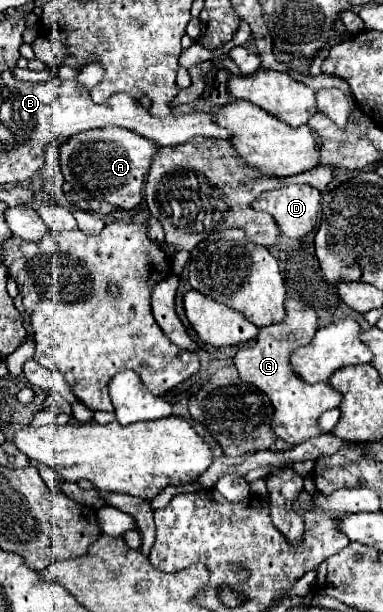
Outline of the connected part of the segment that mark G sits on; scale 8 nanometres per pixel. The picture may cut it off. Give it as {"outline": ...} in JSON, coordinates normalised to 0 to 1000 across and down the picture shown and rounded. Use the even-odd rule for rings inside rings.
{"outline":[[[744,490],[744,523],[734,529],[708,529],[692,536],[676,536],[671,556],[655,565],[629,565],[614,578],[614,598],[624,605],[624,614],[655,627],[666,627],[676,637],[687,637],[713,667],[713,706],[744,719],[749,725],[786,725],[817,712],[833,712],[838,703],[828,696],[828,683],[849,670],[869,670],[890,660],[896,647],[859,631],[859,624],[838,627],[802,627],[786,621],[755,592],[755,582],[770,569],[796,565],[817,556],[828,542],[828,513],[812,500],[775,493],[775,490]]]}

